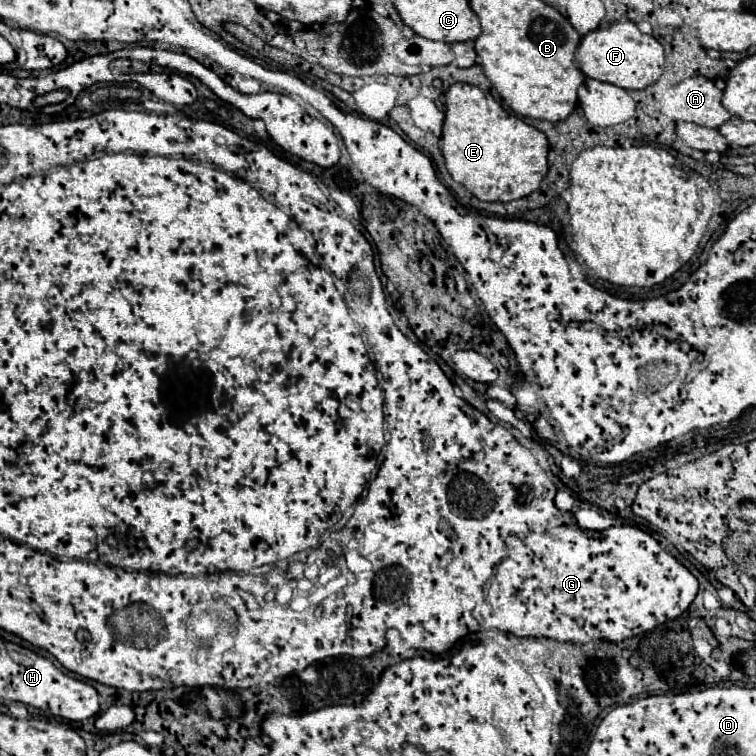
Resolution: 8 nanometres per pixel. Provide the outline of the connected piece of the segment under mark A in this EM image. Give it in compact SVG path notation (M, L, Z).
M690 77L668 89L660 99L662 113L672 121L690 121L718 129L732 115L722 107L722 91L708 77Z

